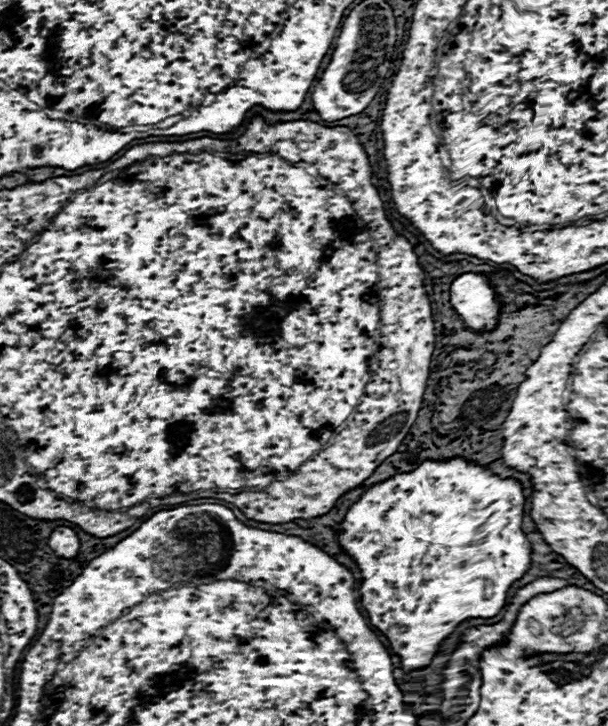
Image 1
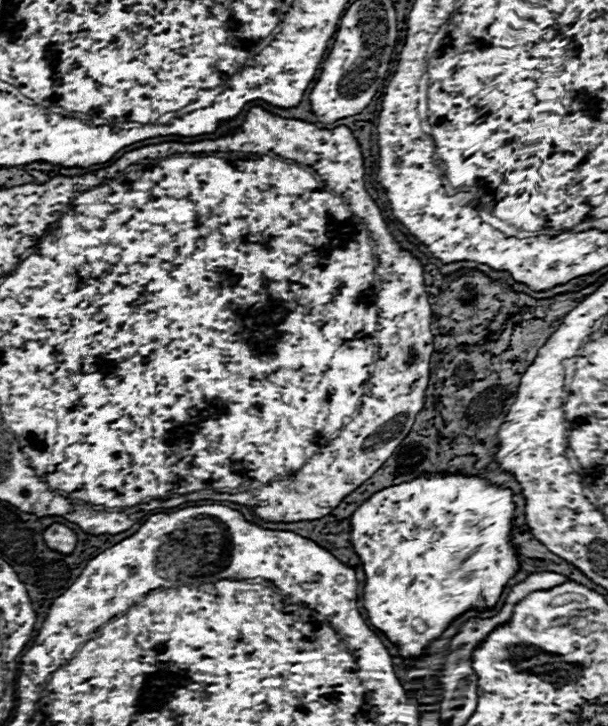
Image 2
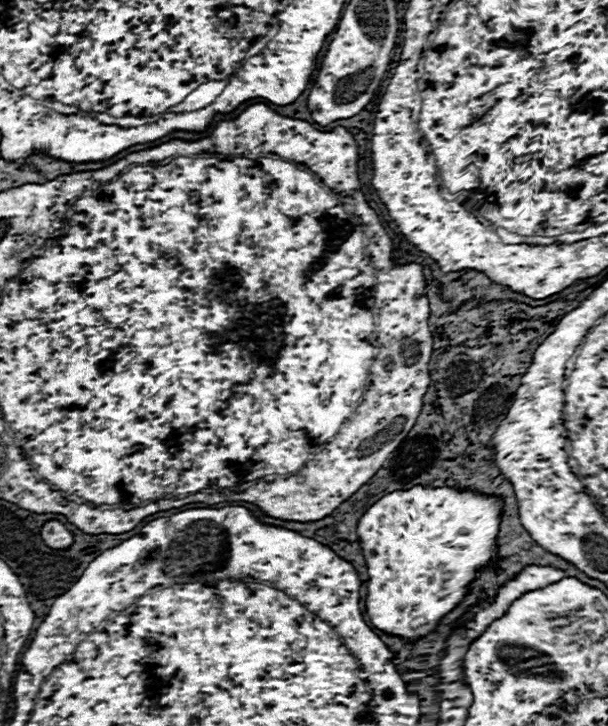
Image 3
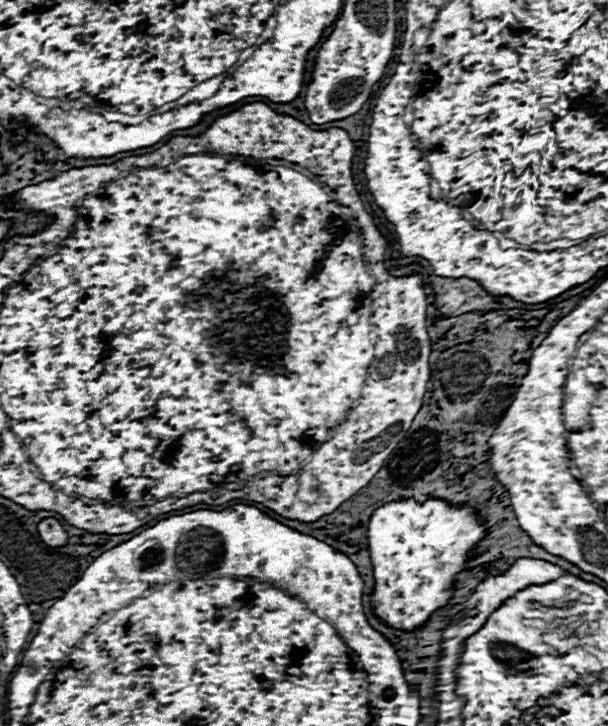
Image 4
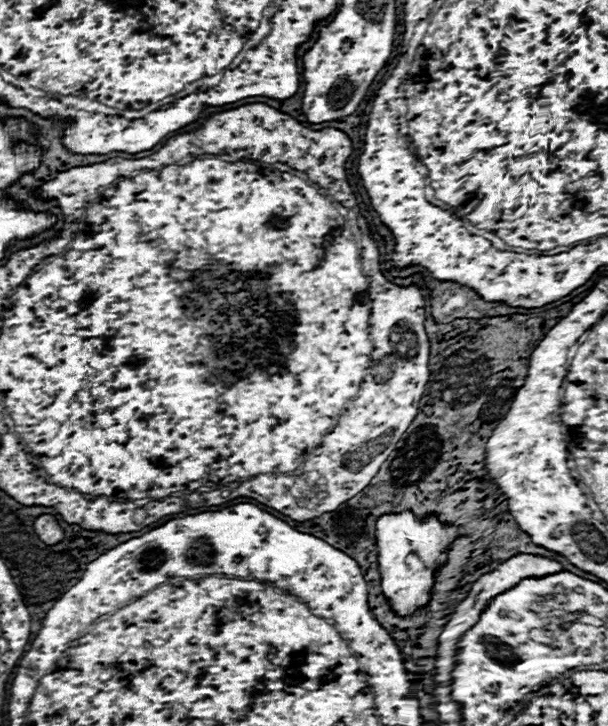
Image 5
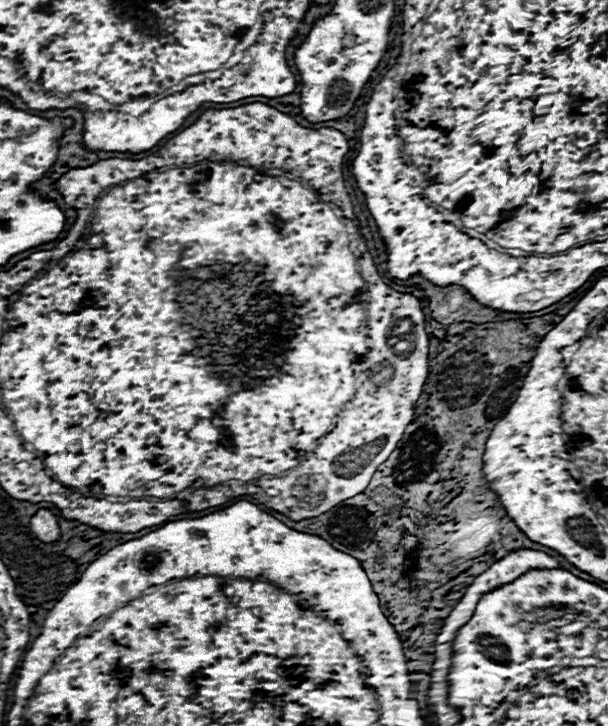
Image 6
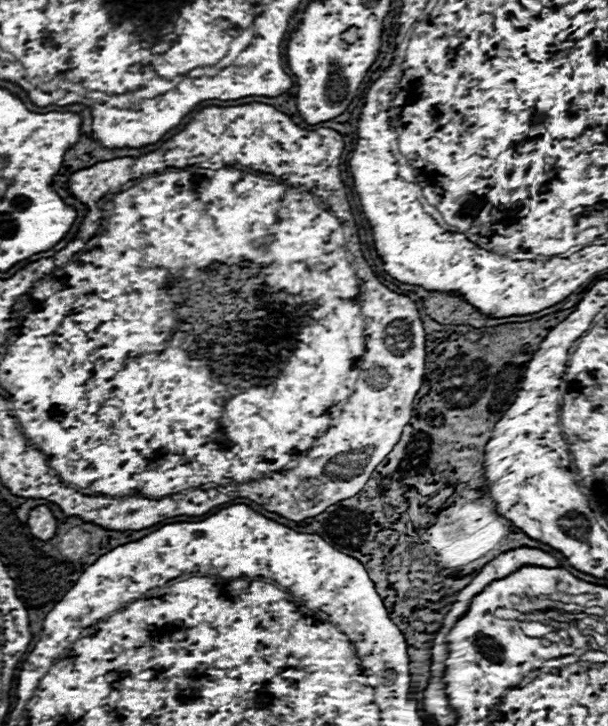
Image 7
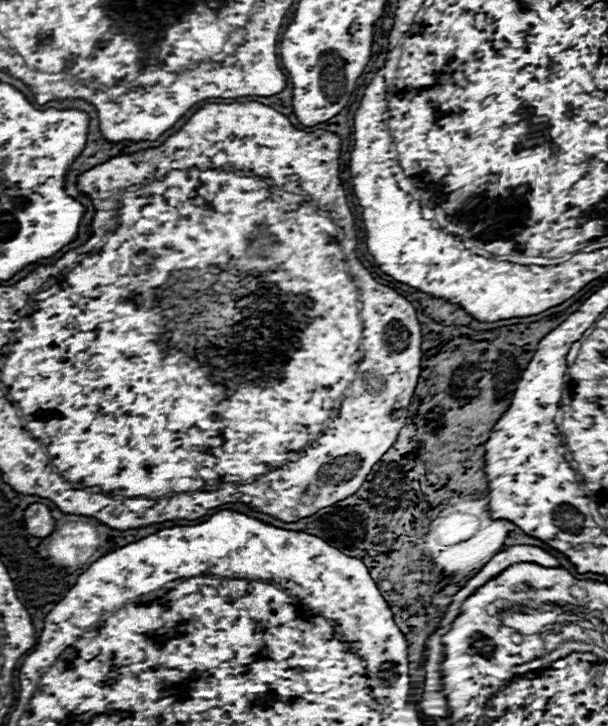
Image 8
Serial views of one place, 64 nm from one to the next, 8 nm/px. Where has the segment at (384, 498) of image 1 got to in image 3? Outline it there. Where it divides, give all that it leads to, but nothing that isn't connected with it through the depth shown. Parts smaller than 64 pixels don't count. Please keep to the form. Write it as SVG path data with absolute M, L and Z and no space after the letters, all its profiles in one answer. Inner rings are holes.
M412 486L408 490L394 490L368 506L358 520L356 534L370 574L366 594L370 622L386 634L400 636L410 644L434 632L440 620L468 596L476 572L490 562L498 564L496 536L500 530L502 508L504 500L500 496L478 494L468 488L456 490L450 486Z

